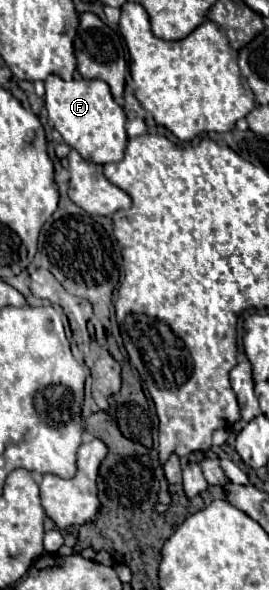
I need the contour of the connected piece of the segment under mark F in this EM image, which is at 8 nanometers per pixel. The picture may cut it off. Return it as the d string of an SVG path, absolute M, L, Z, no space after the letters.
M57 75L45 79L45 109L53 127L61 133L63 141L81 153L83 159L93 163L113 163L121 161L127 133L125 133L125 113L113 101L109 85L99 79L71 79L63 81Z

